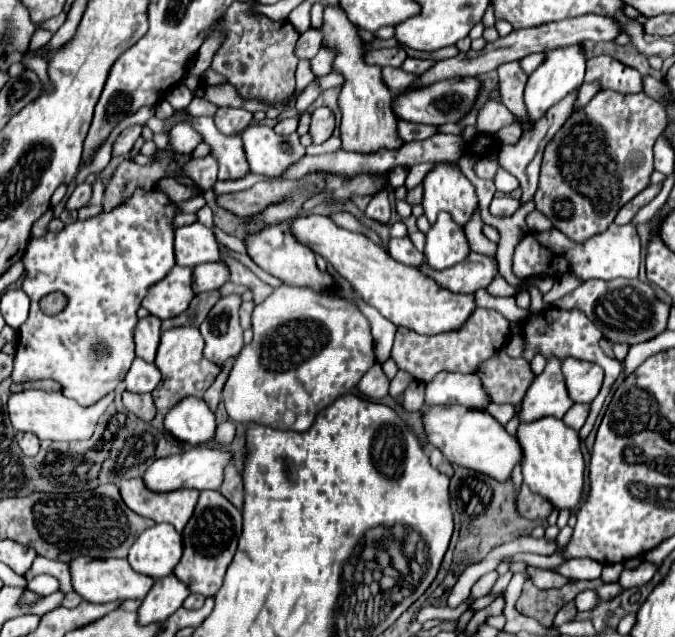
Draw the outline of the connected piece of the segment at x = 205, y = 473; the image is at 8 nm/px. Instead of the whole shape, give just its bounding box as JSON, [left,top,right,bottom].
[142,446,234,492]

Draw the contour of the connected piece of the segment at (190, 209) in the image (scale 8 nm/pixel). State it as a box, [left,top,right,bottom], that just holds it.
[178,196,203,214]

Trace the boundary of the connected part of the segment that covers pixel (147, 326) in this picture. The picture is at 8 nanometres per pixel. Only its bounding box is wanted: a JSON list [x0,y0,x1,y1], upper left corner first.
[134,316,160,362]

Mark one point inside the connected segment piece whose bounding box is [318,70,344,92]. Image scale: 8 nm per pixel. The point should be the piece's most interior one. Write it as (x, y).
(329, 80)

